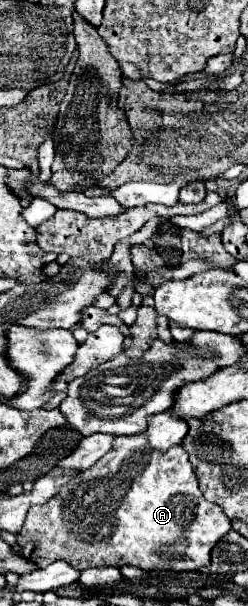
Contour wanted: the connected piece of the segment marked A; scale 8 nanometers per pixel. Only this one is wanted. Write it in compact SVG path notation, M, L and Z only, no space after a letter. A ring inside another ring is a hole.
M142 434L118 436L114 448L102 460L84 470L78 480L62 486L60 494L42 506L28 510L22 530L16 534L20 554L30 558L38 568L56 560L66 560L84 570L90 566L136 566L142 570L194 572L210 564L210 552L222 536L232 530L232 522L224 512L208 502L200 488L188 454L182 446L172 446L168 452L156 452L148 446Z

